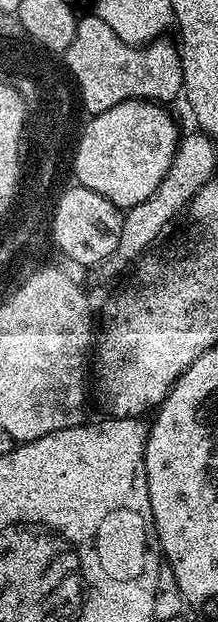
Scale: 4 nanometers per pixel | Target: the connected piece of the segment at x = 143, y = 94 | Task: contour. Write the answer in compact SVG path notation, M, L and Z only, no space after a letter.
M93 16L78 18L76 36L72 36L72 44L68 44L68 66L81 109L93 116L100 112L108 112L108 108L116 108L116 104L139 98L145 102L170 104L174 97L183 93L184 72L182 56L177 45L163 36L145 46L130 46L104 20Z

